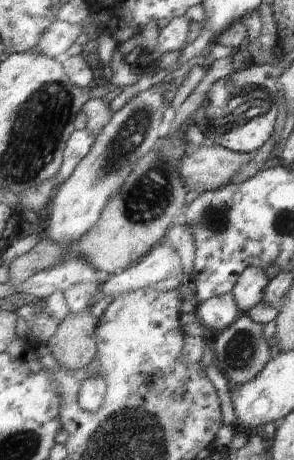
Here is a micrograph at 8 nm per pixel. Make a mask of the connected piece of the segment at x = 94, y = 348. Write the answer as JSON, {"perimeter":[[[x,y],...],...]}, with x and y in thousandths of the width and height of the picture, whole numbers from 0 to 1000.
{"perimeter":[[[310,674],[272,683],[231,680],[201,707],[184,735],[160,746],[190,793],[238,804],[282,809],[333,774],[330,715],[340,691],[327,691]]]}

